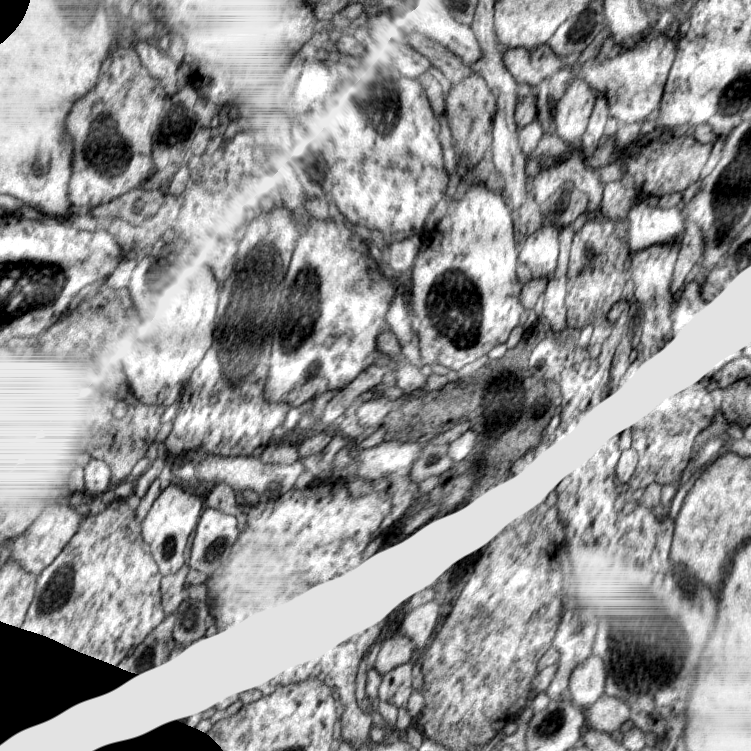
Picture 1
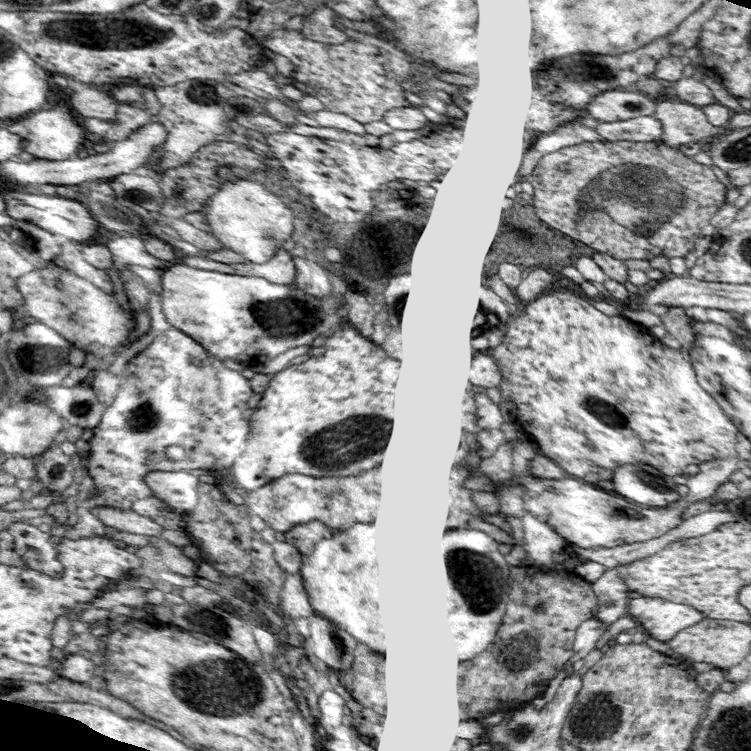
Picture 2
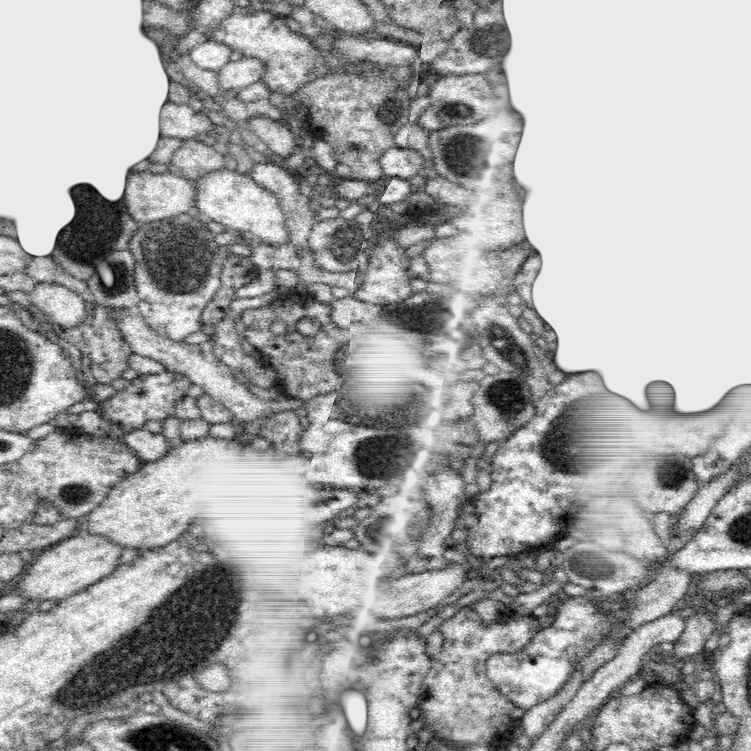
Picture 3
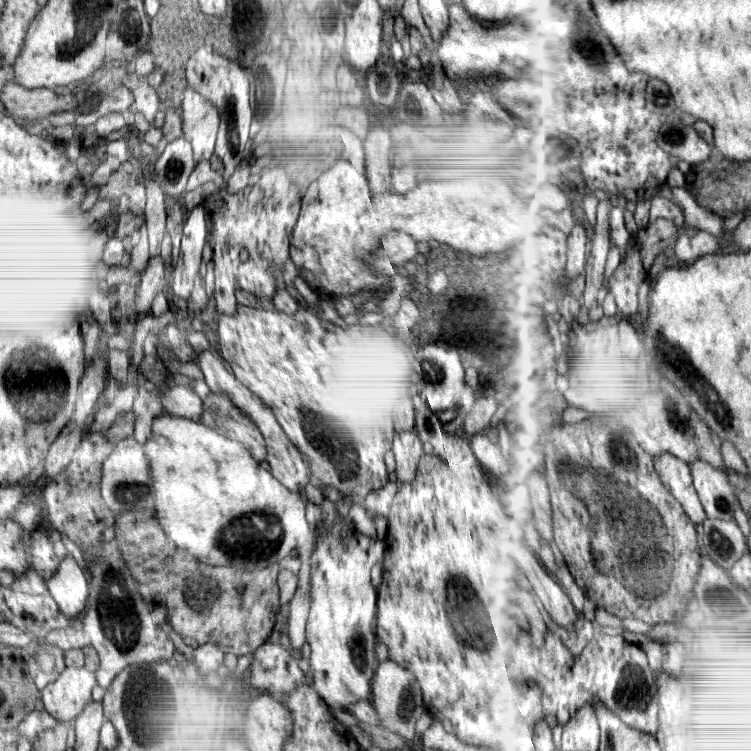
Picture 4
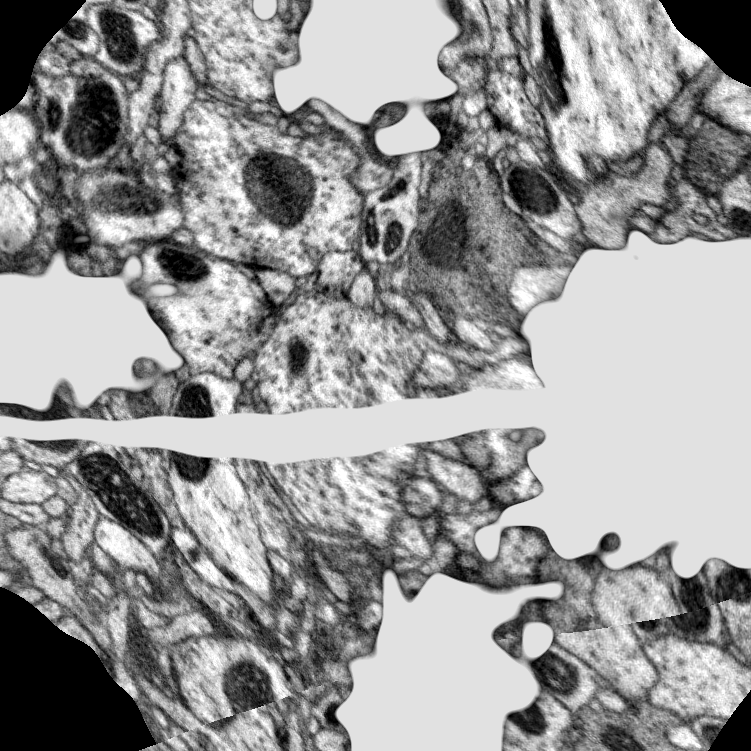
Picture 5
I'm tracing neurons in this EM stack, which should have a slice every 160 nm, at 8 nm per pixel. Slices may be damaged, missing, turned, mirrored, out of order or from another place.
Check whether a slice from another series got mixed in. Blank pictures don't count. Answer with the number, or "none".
3

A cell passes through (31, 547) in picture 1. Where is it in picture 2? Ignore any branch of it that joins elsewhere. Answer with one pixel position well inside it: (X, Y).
(665, 617)

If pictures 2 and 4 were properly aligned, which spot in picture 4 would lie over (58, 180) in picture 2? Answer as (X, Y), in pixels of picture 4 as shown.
(399, 41)

